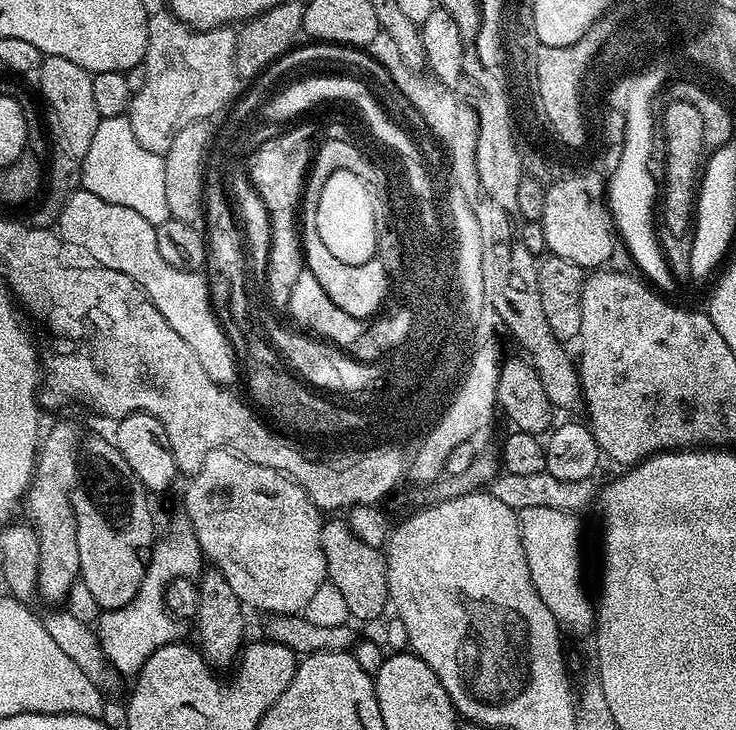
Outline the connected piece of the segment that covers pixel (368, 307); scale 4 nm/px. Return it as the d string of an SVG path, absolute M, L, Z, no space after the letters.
M324 144L321 148L319 145L315 149L304 181L302 219L299 221L298 228L304 250L306 271L314 274L314 278L318 278L322 290L326 290L330 302L334 302L334 306L338 306L338 310L346 310L346 314L351 314L353 318L362 320L363 314L374 314L374 310L378 310L382 306L379 300L384 292L384 281L388 278L386 266L378 258L367 260L361 264L341 262L340 259L334 258L334 254L330 254L330 250L326 250L322 238L318 238L318 226L316 225L318 198L322 194L322 186L326 186L326 178L330 178L330 174L334 174L340 169L336 165L336 156L341 151L340 144Z

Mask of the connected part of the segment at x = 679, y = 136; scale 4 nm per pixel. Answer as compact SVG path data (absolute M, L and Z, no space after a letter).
M673 100L665 103L664 108L664 148L668 153L664 156L664 180L662 176L662 204L664 200L664 217L662 223L672 229L688 232L696 211L698 185L701 181L702 165L706 160L703 144L702 117L696 106L690 103Z

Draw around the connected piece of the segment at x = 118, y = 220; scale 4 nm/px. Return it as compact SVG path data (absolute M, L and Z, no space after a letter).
M78 190L62 206L58 235L64 243L78 246L87 259L110 270L118 270L118 274L126 274L126 278L143 288L150 302L154 302L158 314L162 314L162 318L174 326L178 338L194 350L194 358L198 358L206 375L215 384L232 386L238 361L222 330L220 319L212 309L207 279L200 272L178 270L162 258L162 250L158 250L156 225L146 222L142 214L134 214L134 210L126 210L126 206L114 206L114 202L98 198L98 194Z

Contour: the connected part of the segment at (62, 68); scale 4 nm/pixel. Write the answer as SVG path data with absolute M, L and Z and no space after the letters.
M45 56L38 73L40 92L48 107L48 124L56 139L55 147L78 161L84 159L86 150L90 150L94 130L98 130L98 122L102 119L98 114L98 105L94 102L92 78L93 73L82 70L82 66L57 56Z

